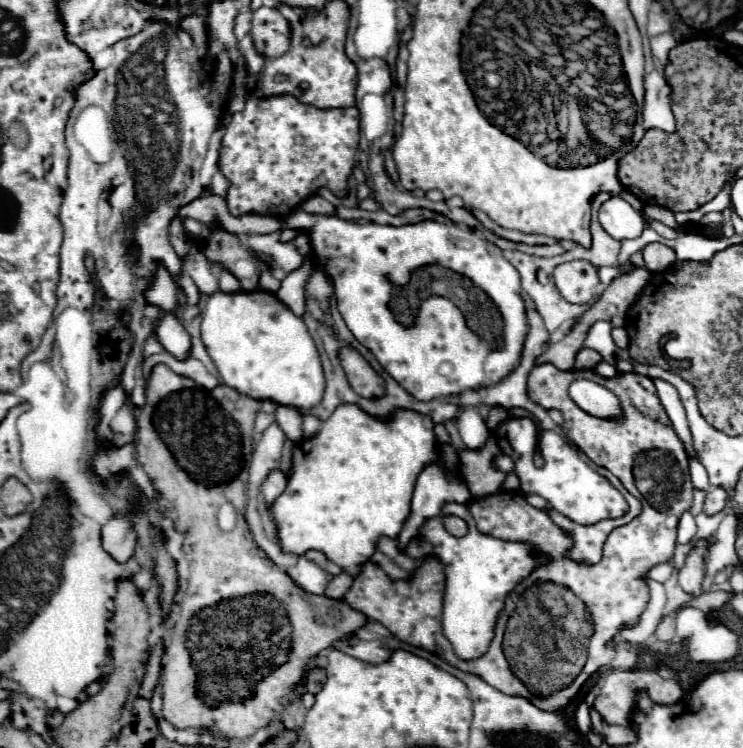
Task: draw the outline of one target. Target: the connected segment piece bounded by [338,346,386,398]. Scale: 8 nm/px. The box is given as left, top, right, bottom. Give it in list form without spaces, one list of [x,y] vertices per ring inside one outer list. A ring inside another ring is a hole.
[[[344,346],[338,352],[340,364],[344,366],[344,372],[348,374],[348,382],[352,390],[364,398],[382,396],[386,390],[386,384],[382,376],[360,356],[360,352],[352,346]]]

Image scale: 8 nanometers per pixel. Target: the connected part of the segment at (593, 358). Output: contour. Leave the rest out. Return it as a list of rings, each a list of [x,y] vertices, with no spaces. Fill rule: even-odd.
[[[582,348],[576,356],[576,364],[574,368],[576,370],[584,370],[584,368],[594,368],[598,362],[602,360],[602,356],[596,352],[596,350],[590,350],[590,348]]]

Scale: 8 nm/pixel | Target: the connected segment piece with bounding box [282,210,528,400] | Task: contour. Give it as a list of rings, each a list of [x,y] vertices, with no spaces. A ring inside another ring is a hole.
[[[304,210],[292,212],[284,222],[288,228],[302,228],[312,240],[312,252],[318,264],[334,282],[338,310],[352,334],[372,350],[382,368],[414,398],[432,400],[438,396],[461,394],[502,380],[518,366],[522,344],[528,332],[526,310],[522,302],[520,276],[516,268],[502,258],[500,248],[460,224],[424,220],[408,226],[356,224],[338,216],[314,216]],[[438,264],[470,278],[498,306],[504,320],[504,340],[500,348],[482,345],[481,339],[466,326],[460,308],[442,296],[426,298],[412,326],[400,324],[388,310],[392,290],[406,286],[412,272],[422,266]]]

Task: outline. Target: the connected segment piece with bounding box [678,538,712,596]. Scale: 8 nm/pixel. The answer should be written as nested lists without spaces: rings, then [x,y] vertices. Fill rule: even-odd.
[[[708,538],[694,542],[692,550],[686,556],[684,568],[678,570],[680,586],[694,596],[702,594],[702,582],[704,582],[704,576],[706,576],[706,556],[708,556],[710,544],[712,544],[712,540],[708,540]]]

